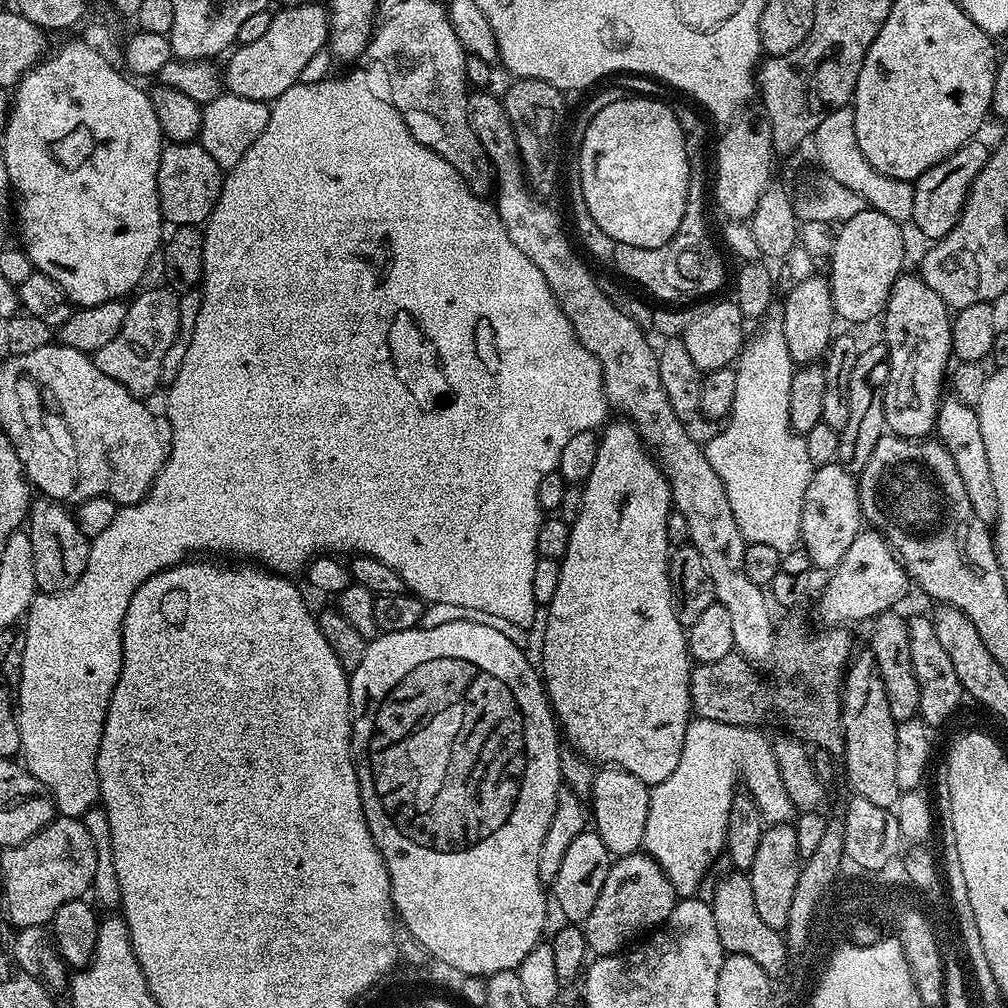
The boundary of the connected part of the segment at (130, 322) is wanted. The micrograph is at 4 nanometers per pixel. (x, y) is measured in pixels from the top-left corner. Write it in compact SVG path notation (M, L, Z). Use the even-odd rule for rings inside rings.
M145 287L137 291L128 304L128 317L122 330L118 330L118 334L114 334L114 339L94 354L94 362L98 370L102 370L106 378L114 378L114 382L126 386L126 390L130 390L130 394L137 398L148 398L155 388L161 387L162 362L166 358L166 350L170 350L180 330L180 296L171 287L163 287L148 289Z

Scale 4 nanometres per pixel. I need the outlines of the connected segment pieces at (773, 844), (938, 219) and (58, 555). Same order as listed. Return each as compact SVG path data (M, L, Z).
M788 822L765 827L758 842L758 852L754 854L754 864L747 869L746 875L754 890L754 906L758 906L758 918L762 918L766 926L777 930L786 928L790 902L793 901L801 867L802 857L798 850L795 827Z
M973 138L954 150L944 160L939 160L933 168L926 170L914 182L914 208L911 223L916 223L916 228L924 236L929 236L929 241L940 240L951 230L964 209L970 186L974 178L984 169L990 155L989 145L984 145L980 138Z
M33 499L26 517L26 533L33 544L34 578L40 592L61 592L82 578L90 540L81 530L75 515L59 500Z

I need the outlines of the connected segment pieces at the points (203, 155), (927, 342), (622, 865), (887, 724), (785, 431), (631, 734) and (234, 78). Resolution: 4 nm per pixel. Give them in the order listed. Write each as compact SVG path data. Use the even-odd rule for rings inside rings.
M200 142L169 143L158 162L158 202L160 214L169 225L203 225L222 194L225 169L211 158Z
M904 272L891 288L882 323L888 362L888 382L884 385L887 431L911 440L927 437L936 427L936 415L940 412L942 399L940 387L943 384L945 387L948 358L953 355L950 309L919 275Z
M648 853L619 857L613 861L593 910L582 922L587 949L599 956L617 954L636 934L663 924L677 899L672 883Z
M871 651L853 655L844 673L844 691L840 693L842 730L844 731L844 759L842 772L848 775L848 784L855 795L874 802L874 806L891 809L900 799L898 786L898 742L896 721L886 702L882 678L872 660Z
M783 319L763 321L760 336L747 341L741 347L736 373L734 402L730 409L732 421L709 444L706 444L708 460L714 466L718 478L722 478L726 494L730 498L730 510L740 524L740 533L749 541L769 544L781 550L797 547L800 540L800 519L804 509L804 495L812 480L814 465L807 454L807 442L803 435L793 432L790 426L790 386L794 375L794 361L786 346Z
M627 422L619 423L612 425L609 423L599 433L594 470L582 484L583 500L580 513L577 520L570 526L572 530L570 542L566 546L566 554L560 560L558 590L554 590L554 598L546 606L548 621L544 624L544 645L540 648L541 665L539 664L539 667L542 669L544 690L548 693L549 705L558 721L558 728L563 739L584 756L595 758L597 761L599 761L598 759L604 760L600 762L611 762L613 765L624 768L630 774L634 774L634 778L638 778L642 783L655 786L666 782L666 778L670 778L670 774L674 774L674 766L678 766L678 758L682 754L682 742L686 738L686 730L692 712L688 687L690 686L693 665L690 663L686 628L680 622L678 604L674 599L672 583L668 577L670 555L668 518L672 490L669 488L668 480L661 472L659 464L640 443L640 436L636 429Z
M305 2L302 6L280 8L258 42L241 44L227 57L228 65L222 68L224 88L242 98L271 102L297 84L310 58L328 44L330 12L320 4Z

